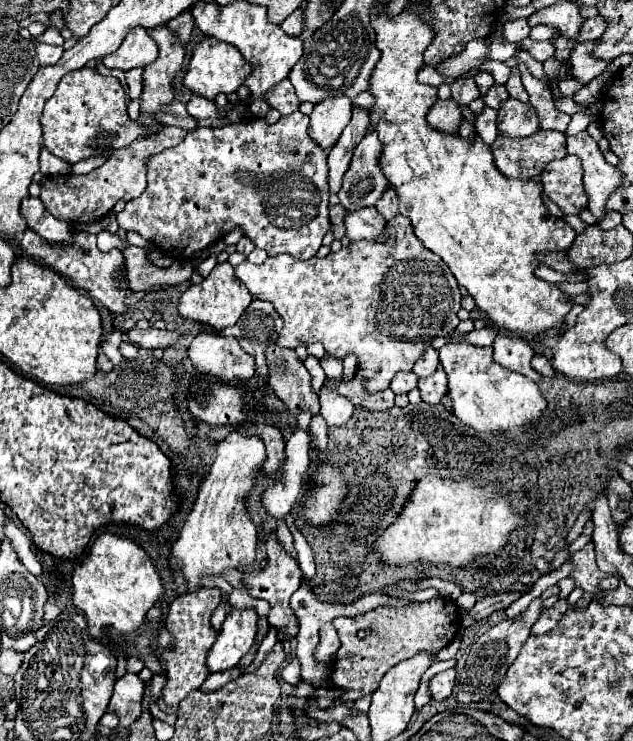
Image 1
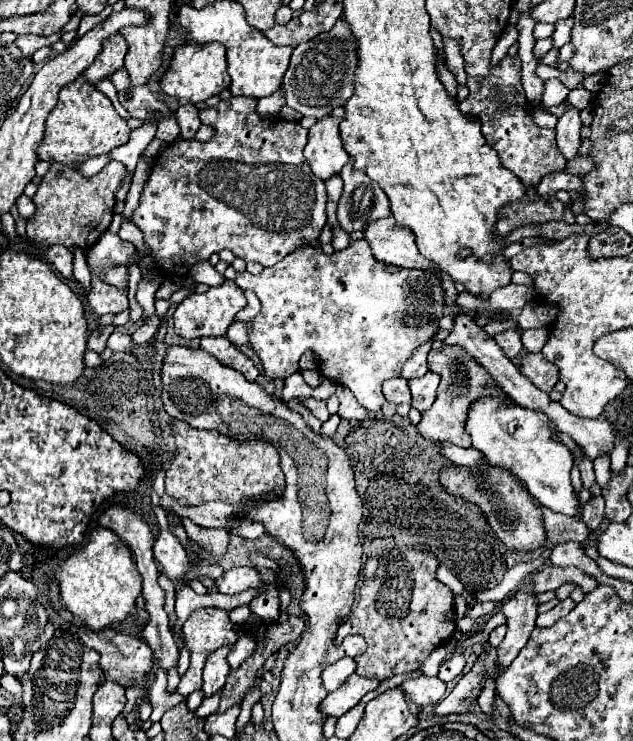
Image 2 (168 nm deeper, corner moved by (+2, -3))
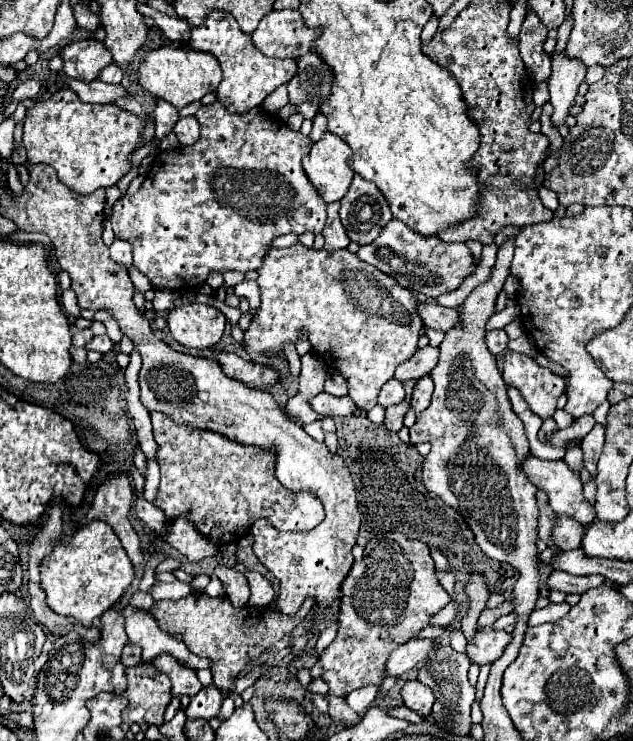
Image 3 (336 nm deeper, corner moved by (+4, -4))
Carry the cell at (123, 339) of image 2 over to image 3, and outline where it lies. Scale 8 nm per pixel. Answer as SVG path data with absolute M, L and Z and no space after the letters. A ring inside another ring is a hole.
M99 335L99 337L93 337L87 345L85 345L87 351L99 351L99 353L109 353L113 349L113 341L107 337L107 335Z

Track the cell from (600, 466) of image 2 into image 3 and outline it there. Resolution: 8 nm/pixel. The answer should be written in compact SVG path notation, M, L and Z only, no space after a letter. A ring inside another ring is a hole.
M595 425L591 429L591 433L587 433L587 437L583 437L581 441L581 449L583 449L583 465L589 469L589 473L597 473L597 459L599 459L599 453L603 449L603 435L605 435L605 429L603 425Z

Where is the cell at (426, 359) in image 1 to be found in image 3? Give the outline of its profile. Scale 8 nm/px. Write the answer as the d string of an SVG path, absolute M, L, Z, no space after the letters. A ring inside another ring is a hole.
M423 347L423 349L417 349L415 355L401 363L395 371L395 377L405 383L405 381L411 381L411 379L419 379L423 375L429 375L431 369L437 365L437 359L439 359L439 349L437 347Z

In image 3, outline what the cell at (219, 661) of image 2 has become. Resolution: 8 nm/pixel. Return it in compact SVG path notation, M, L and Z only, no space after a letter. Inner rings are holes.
M205 687L201 689L189 703L189 707L185 709L187 721L195 721L195 719L213 719L219 715L221 709L221 693L217 687Z

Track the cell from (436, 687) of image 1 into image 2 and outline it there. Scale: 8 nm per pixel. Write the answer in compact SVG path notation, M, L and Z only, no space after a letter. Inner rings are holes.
M421 676L417 680L407 680L401 684L407 698L419 706L437 704L445 696L445 682L441 678Z

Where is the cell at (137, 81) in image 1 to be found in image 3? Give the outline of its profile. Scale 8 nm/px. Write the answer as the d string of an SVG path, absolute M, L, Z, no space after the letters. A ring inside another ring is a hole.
M111 63L111 65L107 65L101 73L99 73L99 81L103 81L103 83L113 83L113 85L119 85L121 83L121 69L115 65L115 63Z

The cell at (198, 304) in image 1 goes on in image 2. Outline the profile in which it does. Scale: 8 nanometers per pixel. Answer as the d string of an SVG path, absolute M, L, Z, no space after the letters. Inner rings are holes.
M225 280L221 286L209 288L205 294L191 294L187 296L173 312L175 334L183 338L203 338L203 336L225 336L229 324L233 322L235 314L247 306L245 292L233 284L233 280Z

